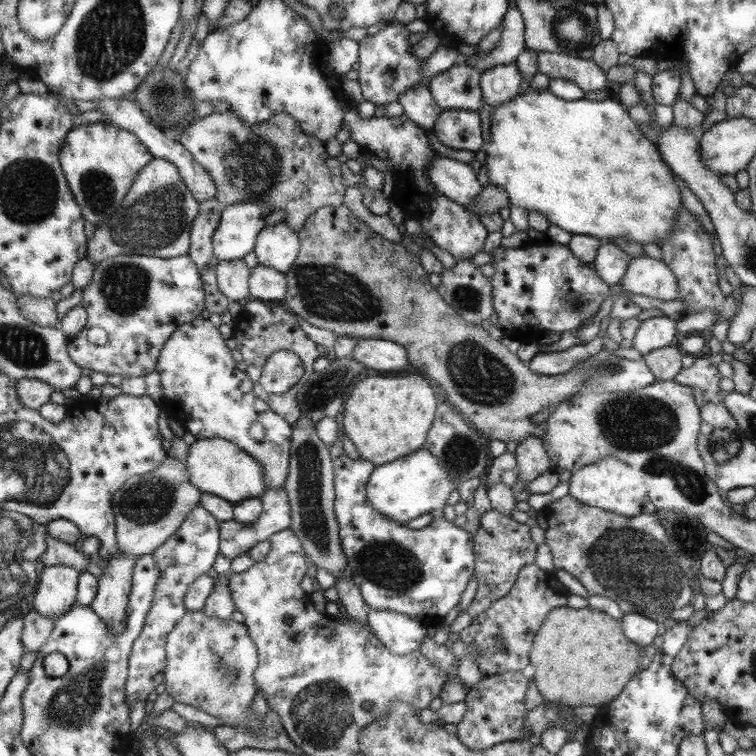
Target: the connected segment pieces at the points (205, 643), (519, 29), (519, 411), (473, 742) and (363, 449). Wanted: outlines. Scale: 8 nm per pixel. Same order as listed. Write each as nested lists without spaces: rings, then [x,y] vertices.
[[[202,610],[186,611],[165,642],[164,692],[172,696],[174,702],[189,704],[216,716],[227,726],[243,727],[251,734],[258,733],[262,718],[245,719],[250,714],[249,706],[256,693],[252,674],[258,661],[255,646],[247,638],[247,633],[245,625],[237,624],[232,617],[219,620],[207,618]]]
[[[510,8],[503,19],[501,39],[497,45],[485,56],[472,55],[466,62],[471,69],[483,72],[498,65],[514,63],[515,58],[525,50],[524,46],[524,23],[522,14],[516,8]]]
[[[343,203],[339,206],[322,206],[317,209],[315,213],[309,216],[308,220],[304,222],[303,228],[299,231],[300,237],[300,252],[296,257],[295,264],[289,268],[284,274],[286,278],[286,291],[284,294],[285,306],[289,310],[293,311],[294,314],[299,315],[303,320],[306,320],[311,326],[315,328],[324,328],[325,330],[331,330],[335,336],[347,337],[357,339],[381,339],[384,341],[391,341],[398,344],[405,350],[407,354],[408,364],[411,364],[417,372],[425,374],[425,378],[429,380],[435,380],[443,392],[447,394],[447,400],[453,402],[453,406],[457,406],[457,410],[461,411],[461,414],[465,415],[465,418],[469,418],[473,422],[473,426],[476,426],[481,434],[485,434],[490,440],[499,440],[499,442],[521,442],[524,438],[532,436],[533,438],[541,438],[546,428],[546,420],[552,416],[557,405],[561,404],[564,400],[568,400],[569,397],[573,396],[579,390],[582,389],[588,374],[582,372],[582,370],[571,370],[556,374],[555,376],[537,374],[530,368],[525,368],[523,361],[519,360],[515,353],[507,352],[503,348],[502,344],[499,344],[498,340],[491,340],[487,336],[487,332],[481,326],[473,326],[468,322],[465,322],[459,314],[453,311],[453,308],[449,307],[447,303],[441,298],[441,294],[437,294],[438,290],[435,290],[433,286],[429,286],[427,282],[427,272],[419,266],[417,258],[405,250],[401,243],[397,243],[397,252],[391,252],[389,246],[393,246],[391,242],[385,242],[383,238],[375,236],[360,219],[357,219],[355,215],[351,213],[349,208],[345,207]]]
[[[520,671],[483,675],[473,687],[469,688],[463,700],[468,709],[456,724],[456,737],[469,750],[477,751],[491,748],[501,742],[522,739],[521,728],[528,713],[524,703],[527,679]]]
[[[419,374],[367,376],[351,390],[341,412],[343,432],[355,444],[358,456],[379,466],[424,446],[435,416],[435,396]]]

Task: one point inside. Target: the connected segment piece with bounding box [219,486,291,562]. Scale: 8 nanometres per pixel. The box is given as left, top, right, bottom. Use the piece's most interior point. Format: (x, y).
(235, 538)

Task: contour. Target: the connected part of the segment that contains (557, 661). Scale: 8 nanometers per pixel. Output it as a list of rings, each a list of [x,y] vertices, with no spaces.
[[[567,606],[552,609],[545,617],[536,637],[533,638],[532,651],[528,655],[528,661],[535,668],[532,676],[534,684],[543,699],[571,708],[576,706],[600,708],[605,702],[611,702],[623,690],[627,680],[635,676],[635,672],[638,671],[637,658],[639,658],[639,648],[625,638],[621,622],[588,606],[580,609]]]

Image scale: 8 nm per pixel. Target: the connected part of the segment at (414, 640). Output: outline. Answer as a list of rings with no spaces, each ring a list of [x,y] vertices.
[[[370,610],[367,613],[366,624],[381,645],[396,656],[418,651],[427,635],[425,624],[397,611]]]

